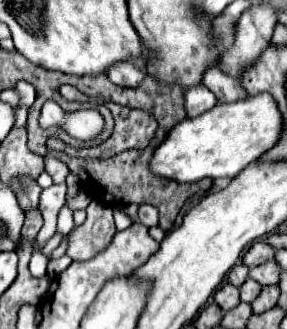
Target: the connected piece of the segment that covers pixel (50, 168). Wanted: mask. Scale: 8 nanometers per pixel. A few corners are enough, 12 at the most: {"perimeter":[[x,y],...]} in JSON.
{"perimeter":[[46,158],[46,172],[54,184],[62,184],[70,174],[58,158]]}

